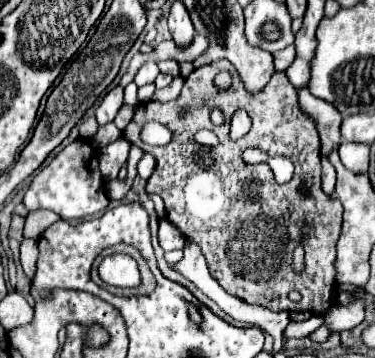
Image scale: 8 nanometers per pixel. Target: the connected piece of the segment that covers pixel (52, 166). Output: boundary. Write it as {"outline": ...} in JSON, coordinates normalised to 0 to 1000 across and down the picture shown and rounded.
{"outline":[[[205,388],[184,399],[125,466],[115,466],[83,506],[61,573],[72,589],[99,584],[131,584],[152,595],[163,612],[221,612],[232,601],[280,589],[291,573],[285,539],[280,539],[280,506],[264,483],[264,450],[259,422],[237,405],[227,388]]]}

